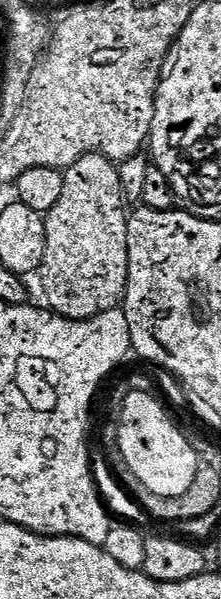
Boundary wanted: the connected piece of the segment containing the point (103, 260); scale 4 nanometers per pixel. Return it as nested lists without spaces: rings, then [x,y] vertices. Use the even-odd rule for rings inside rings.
[[[92,152],[64,172],[62,198],[44,216],[46,246],[38,276],[44,279],[47,307],[71,320],[89,320],[111,308],[121,307],[128,285],[128,218],[120,169],[107,156]]]

